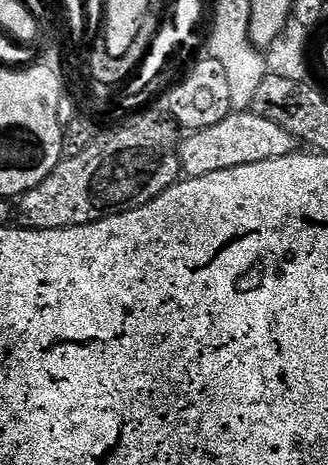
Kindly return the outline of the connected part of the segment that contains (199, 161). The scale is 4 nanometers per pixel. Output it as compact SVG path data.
M232 113L225 121L217 121L217 125L209 125L205 129L188 134L179 145L179 165L184 176L196 179L209 173L217 173L221 169L233 169L237 165L253 165L257 161L269 161L277 157L296 154L297 141L277 121L269 121L254 113Z

